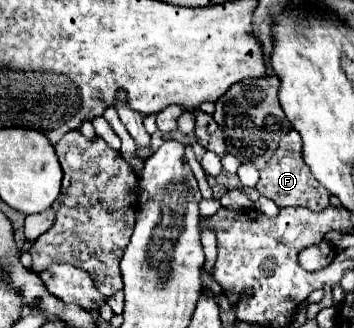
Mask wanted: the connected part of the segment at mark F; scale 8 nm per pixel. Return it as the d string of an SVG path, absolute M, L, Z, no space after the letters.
M298 132L286 134L278 146L278 150L274 152L270 164L266 166L266 170L260 172L260 182L256 186L256 190L274 200L278 204L278 208L288 208L288 206L304 206L310 208L314 212L322 212L324 208L328 208L328 198L330 192L326 192L326 188L322 188L322 184L318 184L318 180L314 180L308 164L302 158L302 136Z

